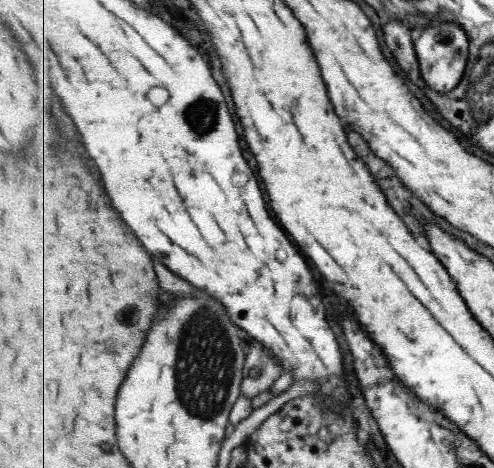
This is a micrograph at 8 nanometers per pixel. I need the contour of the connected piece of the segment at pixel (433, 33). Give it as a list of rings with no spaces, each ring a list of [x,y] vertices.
[[[431,21],[414,43],[425,84],[439,93],[457,90],[457,85],[463,80],[463,74],[467,70],[465,66],[469,64],[467,58],[470,56],[470,42],[465,28],[451,21]]]

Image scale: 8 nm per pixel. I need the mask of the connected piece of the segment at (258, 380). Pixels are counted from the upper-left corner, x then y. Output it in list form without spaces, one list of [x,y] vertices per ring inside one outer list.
[[[250,339],[250,348],[244,366],[241,394],[253,398],[265,390],[270,390],[284,373],[283,361],[279,361],[273,351],[269,351],[259,341]]]

